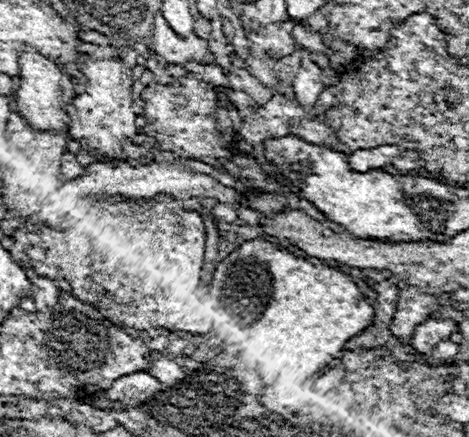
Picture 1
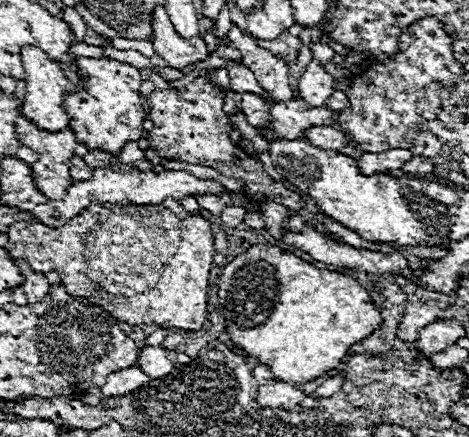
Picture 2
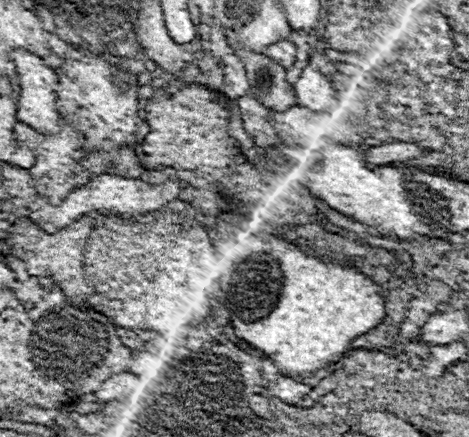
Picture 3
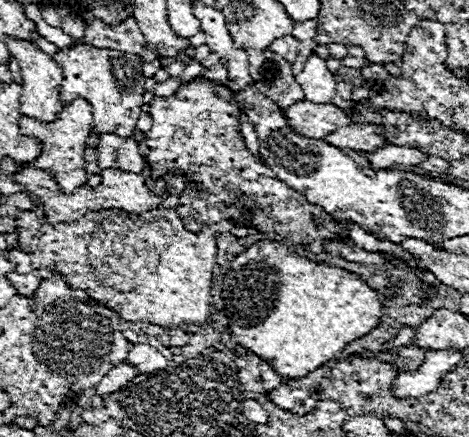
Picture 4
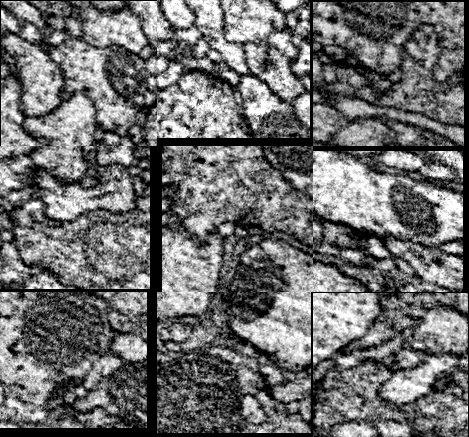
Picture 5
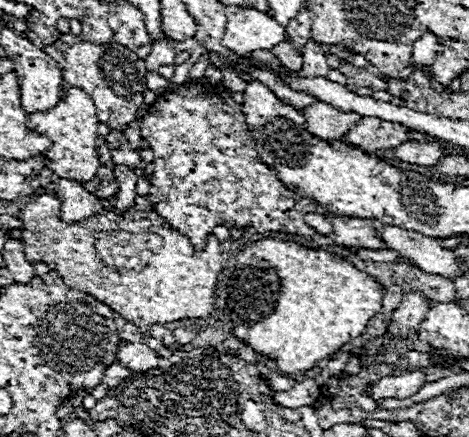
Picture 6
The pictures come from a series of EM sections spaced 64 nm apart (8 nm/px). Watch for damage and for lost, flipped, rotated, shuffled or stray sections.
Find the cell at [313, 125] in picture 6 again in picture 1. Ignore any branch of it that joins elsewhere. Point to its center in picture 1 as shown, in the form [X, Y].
[272, 121]

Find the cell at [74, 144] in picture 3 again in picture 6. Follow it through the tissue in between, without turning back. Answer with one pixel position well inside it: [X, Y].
[72, 124]

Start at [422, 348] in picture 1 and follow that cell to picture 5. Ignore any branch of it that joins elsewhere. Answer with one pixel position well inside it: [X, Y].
[442, 332]

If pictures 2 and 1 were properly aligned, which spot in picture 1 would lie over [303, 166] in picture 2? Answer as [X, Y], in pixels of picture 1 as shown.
[296, 162]

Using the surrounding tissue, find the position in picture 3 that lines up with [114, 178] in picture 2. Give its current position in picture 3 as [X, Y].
[110, 184]

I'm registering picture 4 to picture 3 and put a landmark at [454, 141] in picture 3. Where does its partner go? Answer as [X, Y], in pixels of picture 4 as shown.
[450, 147]

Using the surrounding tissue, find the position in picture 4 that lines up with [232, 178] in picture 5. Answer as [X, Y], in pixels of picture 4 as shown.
[227, 178]

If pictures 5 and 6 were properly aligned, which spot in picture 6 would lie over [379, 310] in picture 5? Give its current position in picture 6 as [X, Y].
[381, 308]

